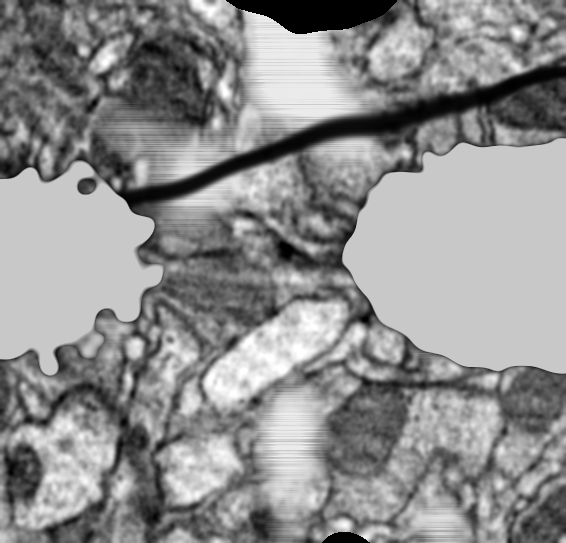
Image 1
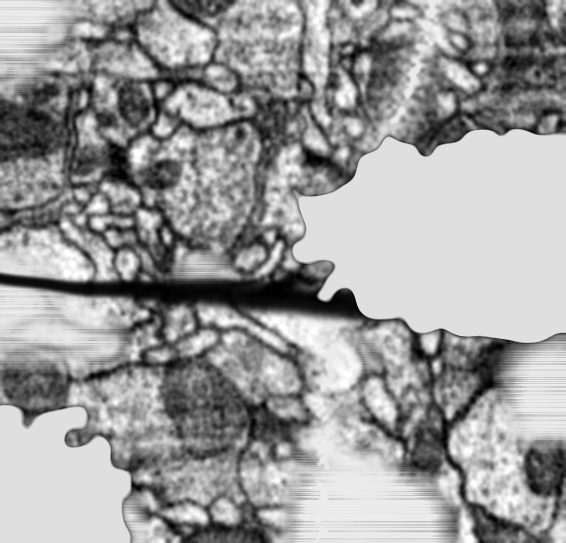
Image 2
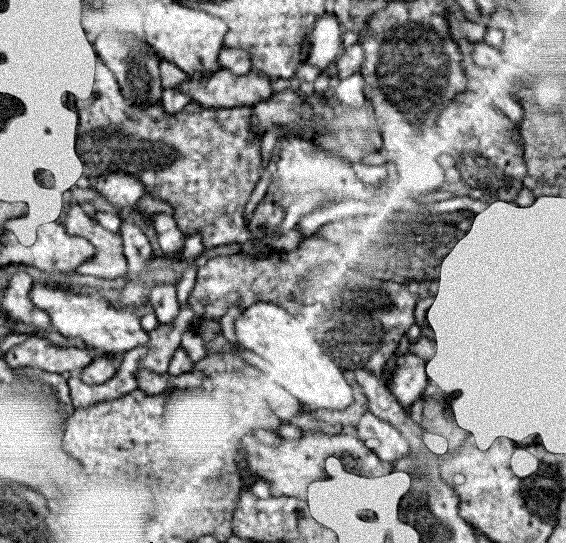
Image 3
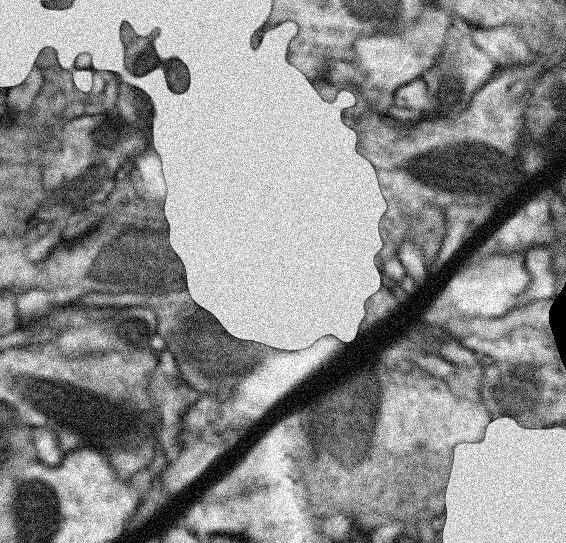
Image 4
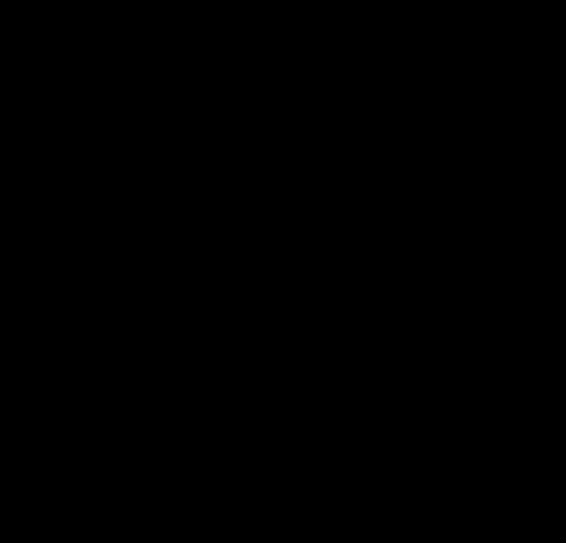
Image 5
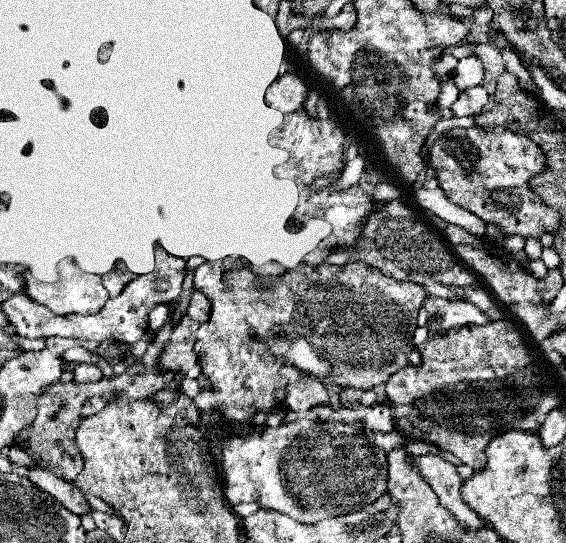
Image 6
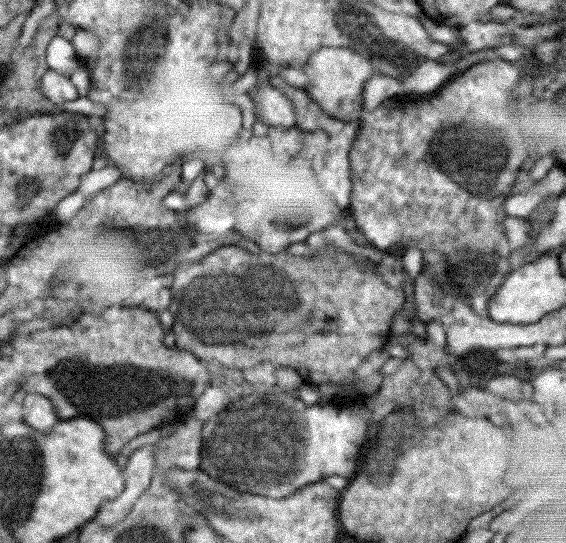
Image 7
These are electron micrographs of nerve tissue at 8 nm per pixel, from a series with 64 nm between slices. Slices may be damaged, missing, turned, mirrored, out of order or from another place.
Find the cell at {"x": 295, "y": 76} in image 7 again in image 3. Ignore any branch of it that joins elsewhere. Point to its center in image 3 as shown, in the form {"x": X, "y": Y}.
{"x": 236, "y": 62}

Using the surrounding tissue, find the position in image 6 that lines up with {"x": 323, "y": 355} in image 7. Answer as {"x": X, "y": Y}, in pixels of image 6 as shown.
{"x": 262, "y": 376}

